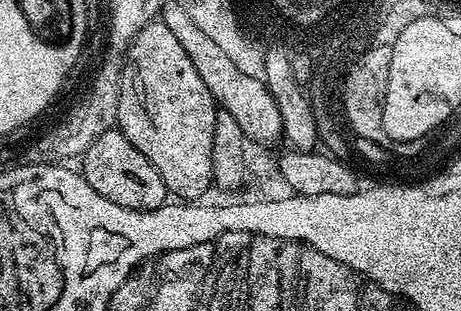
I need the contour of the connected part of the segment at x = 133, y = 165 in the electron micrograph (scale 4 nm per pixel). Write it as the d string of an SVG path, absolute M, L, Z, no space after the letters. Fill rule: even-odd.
M118 130L108 131L93 141L84 151L82 157L82 174L102 198L110 198L110 202L118 202L118 206L126 206L130 210L149 212L161 208L169 199L168 188L162 182L162 174L150 166L146 154L138 150Z

